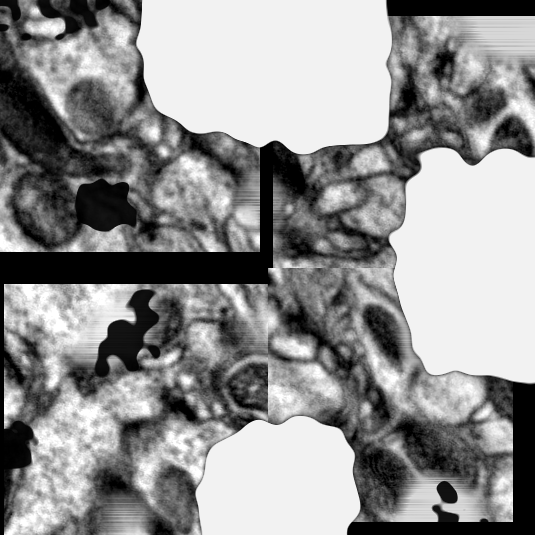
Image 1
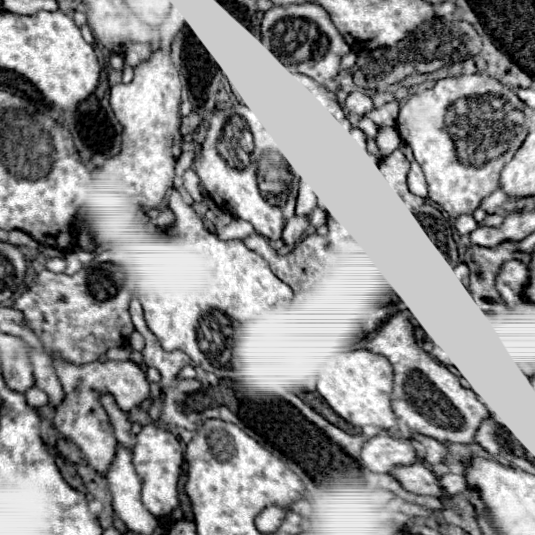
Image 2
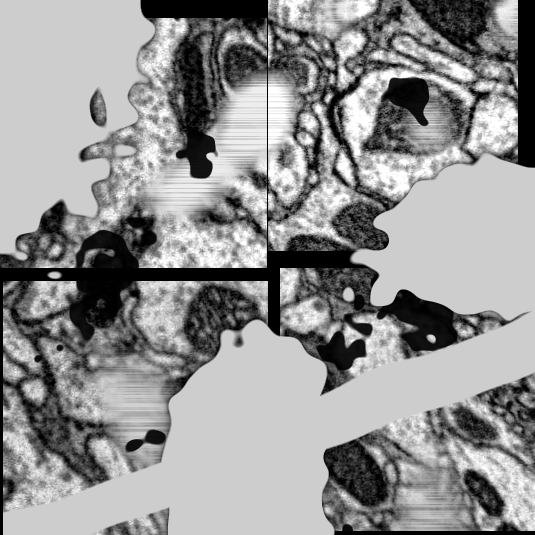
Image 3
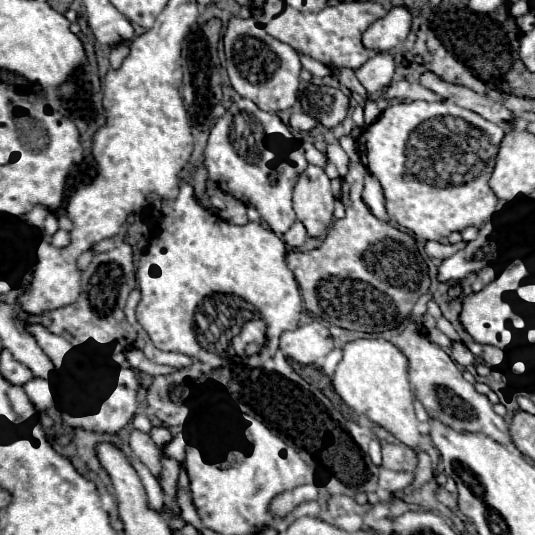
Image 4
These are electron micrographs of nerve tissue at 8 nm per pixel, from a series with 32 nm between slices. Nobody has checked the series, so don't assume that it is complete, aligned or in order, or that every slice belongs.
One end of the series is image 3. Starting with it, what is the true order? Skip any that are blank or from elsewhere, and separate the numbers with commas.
3, 4, 1, 2

